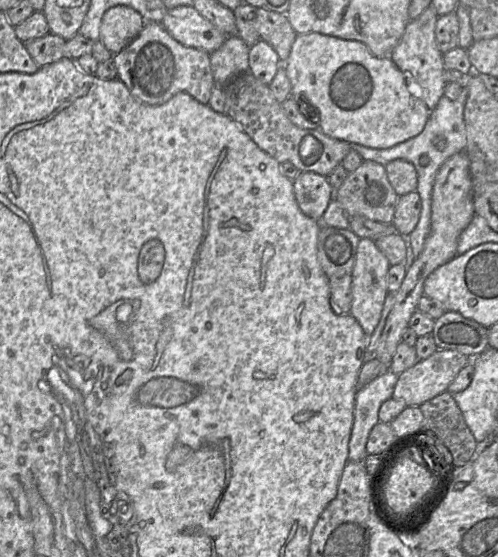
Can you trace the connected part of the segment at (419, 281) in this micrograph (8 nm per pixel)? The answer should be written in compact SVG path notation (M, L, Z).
M464 150L449 157L436 173L431 197L430 233L425 240L422 252L407 268L405 278L395 293L395 303L379 338L375 358L388 366L388 370L390 370L397 345L402 341L402 335L408 327L412 314L417 310L419 299L423 296L426 278L435 269L451 261L457 255L459 237L474 215L470 161Z

